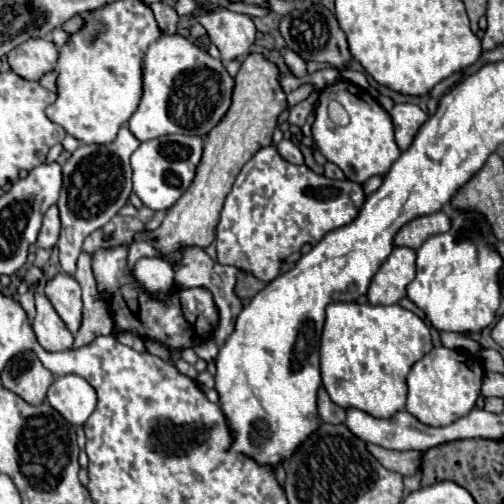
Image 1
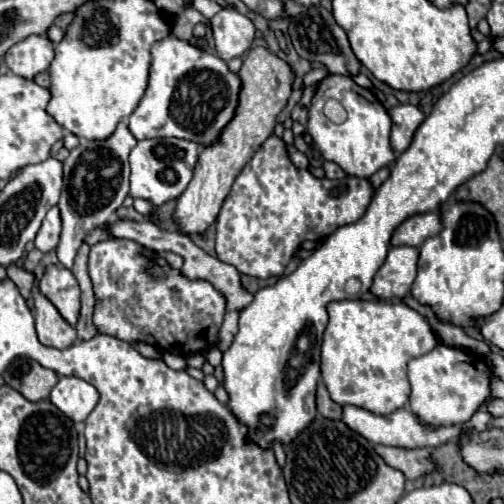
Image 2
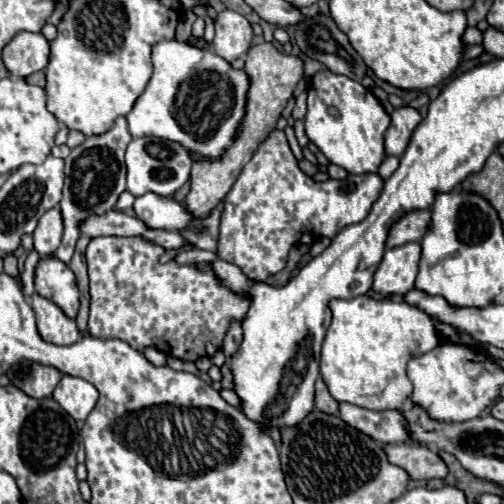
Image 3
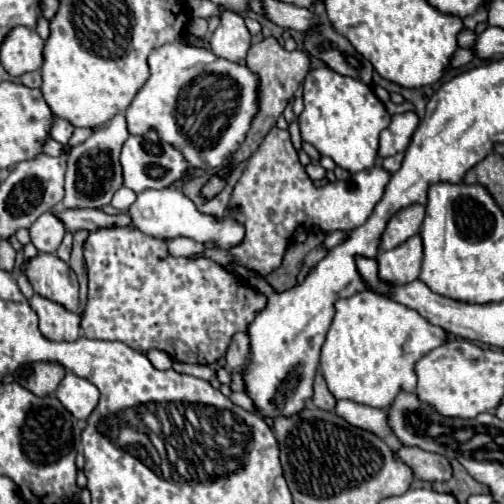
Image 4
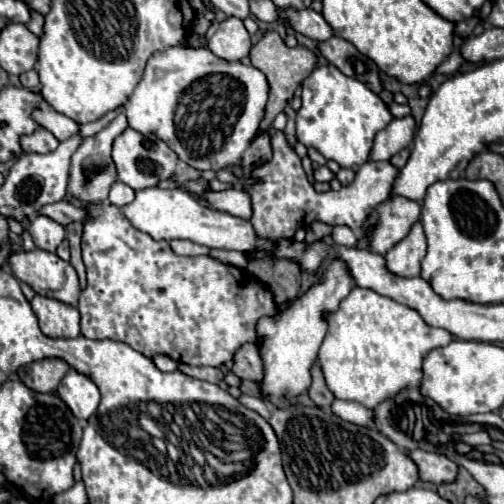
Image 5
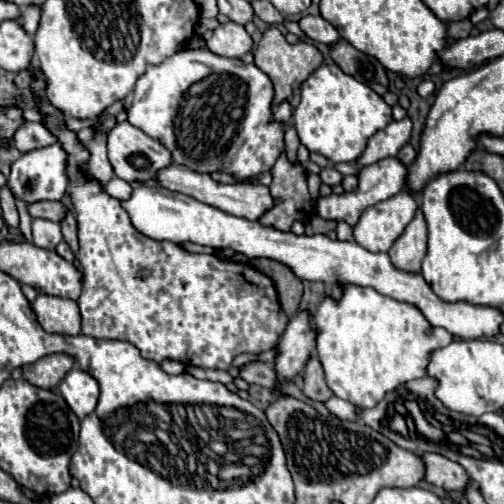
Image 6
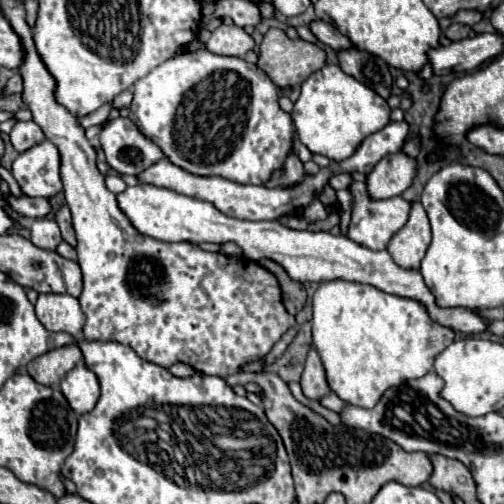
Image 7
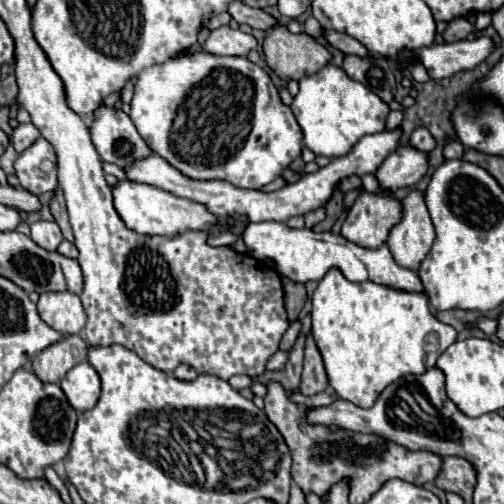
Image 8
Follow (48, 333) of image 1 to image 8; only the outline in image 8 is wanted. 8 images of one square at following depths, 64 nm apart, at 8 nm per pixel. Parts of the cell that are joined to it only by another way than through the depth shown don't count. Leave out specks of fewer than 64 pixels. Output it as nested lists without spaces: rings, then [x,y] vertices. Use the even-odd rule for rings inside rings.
[[[46,292],[38,300],[40,318],[64,336],[78,334],[86,324],[86,312],[82,302],[72,292]]]

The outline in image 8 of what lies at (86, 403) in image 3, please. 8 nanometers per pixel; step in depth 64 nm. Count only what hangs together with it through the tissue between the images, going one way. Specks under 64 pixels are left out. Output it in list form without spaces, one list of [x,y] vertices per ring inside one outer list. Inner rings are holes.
[[[88,362],[74,366],[62,378],[60,386],[76,412],[92,410],[100,398],[100,378]]]

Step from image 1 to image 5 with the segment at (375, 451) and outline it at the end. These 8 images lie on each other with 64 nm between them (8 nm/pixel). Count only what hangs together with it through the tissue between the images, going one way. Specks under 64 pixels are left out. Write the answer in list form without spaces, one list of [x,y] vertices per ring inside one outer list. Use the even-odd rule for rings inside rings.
[[[416,448],[416,452],[406,452],[406,454],[418,466],[420,480],[442,484],[442,482],[452,482],[456,478],[458,466],[442,454],[426,452],[426,450],[420,450],[420,448]]]

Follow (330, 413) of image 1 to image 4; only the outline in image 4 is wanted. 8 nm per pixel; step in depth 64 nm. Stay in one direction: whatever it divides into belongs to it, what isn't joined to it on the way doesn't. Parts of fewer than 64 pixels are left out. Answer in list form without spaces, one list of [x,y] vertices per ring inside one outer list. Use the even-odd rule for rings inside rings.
[[[322,374],[316,376],[314,380],[314,396],[312,396],[312,402],[320,408],[320,410],[326,410],[326,412],[334,412],[336,408],[336,398],[330,394]]]

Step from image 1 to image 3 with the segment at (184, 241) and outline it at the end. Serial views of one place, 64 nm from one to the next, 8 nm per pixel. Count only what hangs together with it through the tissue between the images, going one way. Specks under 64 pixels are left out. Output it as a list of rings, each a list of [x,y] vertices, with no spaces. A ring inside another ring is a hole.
[[[270,42],[252,46],[248,50],[244,72],[248,74],[250,88],[248,88],[248,96],[246,96],[246,112],[238,124],[232,146],[218,160],[198,158],[192,166],[192,182],[190,182],[190,192],[184,198],[184,208],[188,208],[188,212],[192,212],[192,216],[196,216],[196,218],[210,216],[212,210],[224,200],[224,196],[230,192],[232,184],[236,182],[238,174],[248,164],[248,160],[252,158],[252,154],[256,152],[260,142],[264,142],[264,138],[276,128],[280,112],[284,110],[288,98],[292,96],[298,80],[304,76],[302,60],[296,56],[278,52]]]

